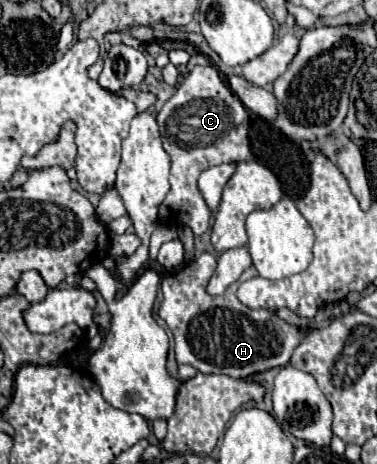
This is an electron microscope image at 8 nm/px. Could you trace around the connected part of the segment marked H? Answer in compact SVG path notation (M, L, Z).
M202 253L194 263L162 279L164 299L160 303L158 315L166 321L166 325L174 333L176 361L180 365L182 363L192 365L204 375L214 373L236 379L246 379L250 375L288 365L294 347L300 345L300 341L306 337L306 331L302 333L298 327L282 321L272 311L250 309L238 301L236 287L242 281L258 275L254 267L244 271L244 275L236 283L232 283L222 295L206 293L214 269L216 269L216 257L212 253Z

